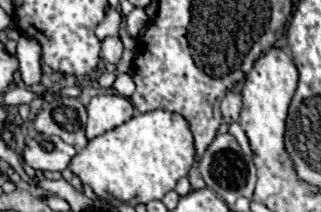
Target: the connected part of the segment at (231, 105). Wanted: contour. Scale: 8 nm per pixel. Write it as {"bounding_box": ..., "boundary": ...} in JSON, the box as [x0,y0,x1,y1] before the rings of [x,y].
{"bounding_box":[222,93,242,125],"boundary":[[[226,93],[222,99],[222,117],[228,125],[238,121],[240,109],[242,109],[242,97],[238,93]]]}

